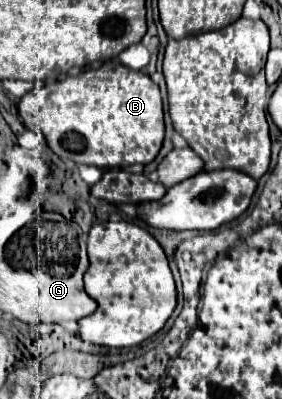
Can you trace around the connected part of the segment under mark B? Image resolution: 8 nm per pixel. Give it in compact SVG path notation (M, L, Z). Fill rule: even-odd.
M108 60L100 68L34 88L18 102L26 128L42 134L54 154L98 168L152 162L164 140L162 96L146 72Z

